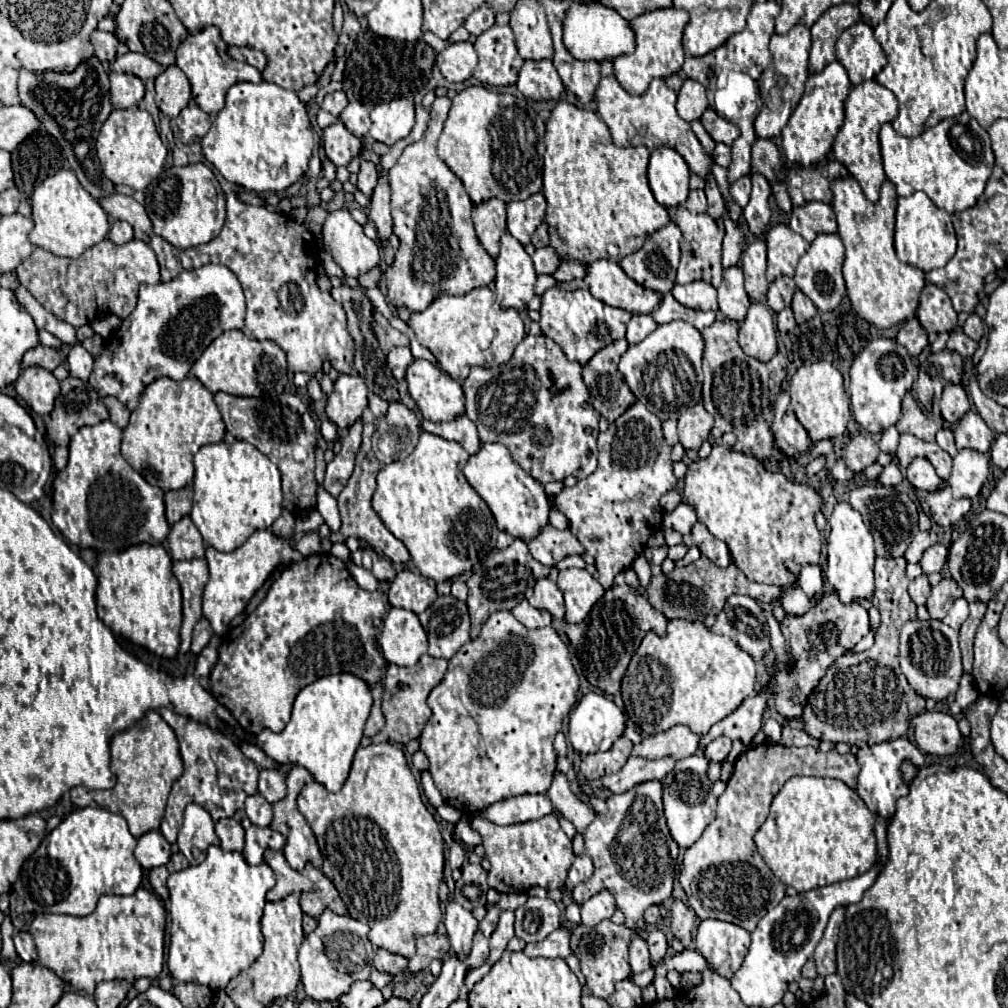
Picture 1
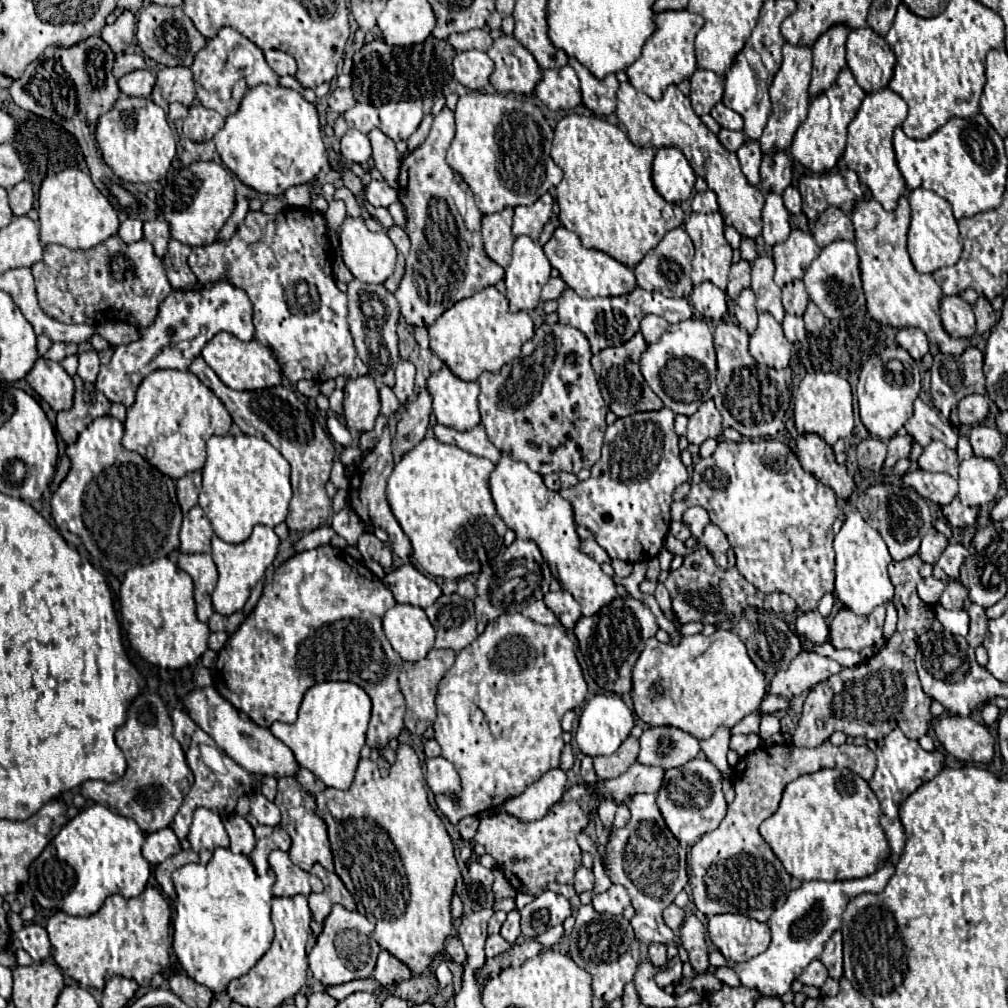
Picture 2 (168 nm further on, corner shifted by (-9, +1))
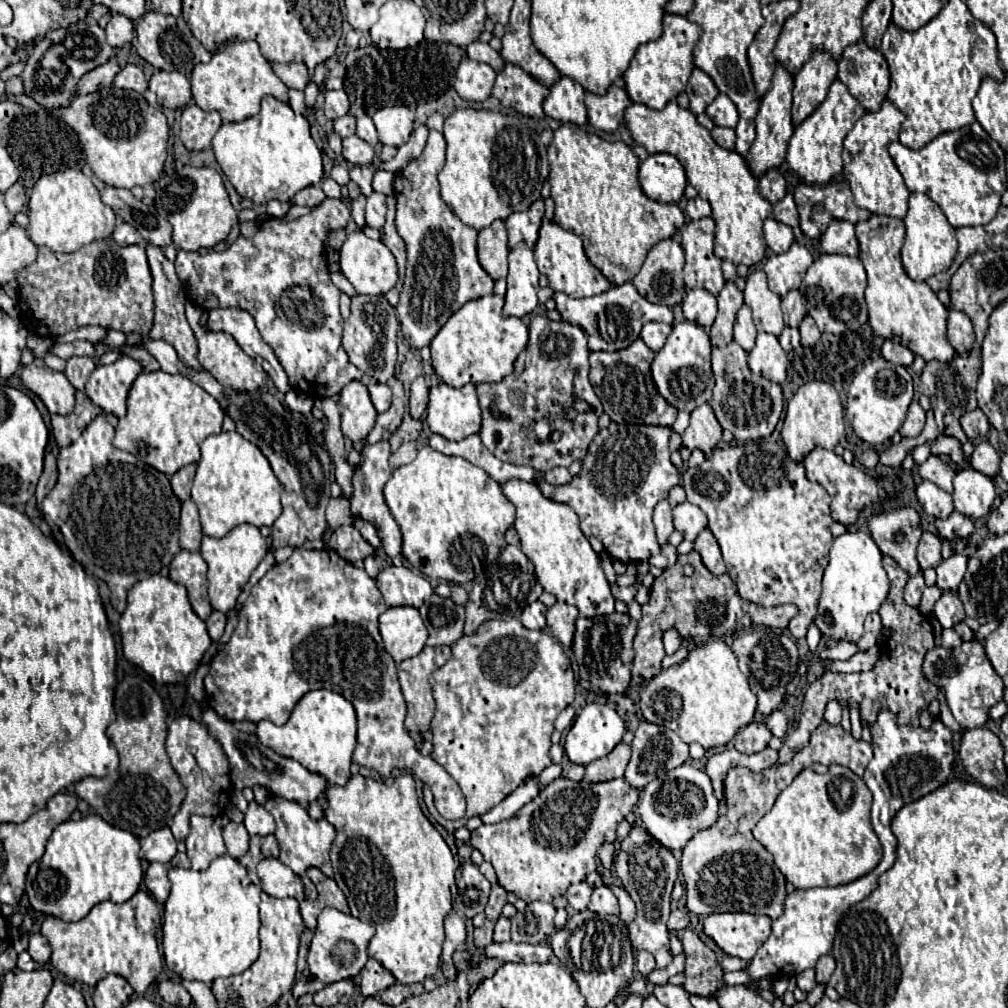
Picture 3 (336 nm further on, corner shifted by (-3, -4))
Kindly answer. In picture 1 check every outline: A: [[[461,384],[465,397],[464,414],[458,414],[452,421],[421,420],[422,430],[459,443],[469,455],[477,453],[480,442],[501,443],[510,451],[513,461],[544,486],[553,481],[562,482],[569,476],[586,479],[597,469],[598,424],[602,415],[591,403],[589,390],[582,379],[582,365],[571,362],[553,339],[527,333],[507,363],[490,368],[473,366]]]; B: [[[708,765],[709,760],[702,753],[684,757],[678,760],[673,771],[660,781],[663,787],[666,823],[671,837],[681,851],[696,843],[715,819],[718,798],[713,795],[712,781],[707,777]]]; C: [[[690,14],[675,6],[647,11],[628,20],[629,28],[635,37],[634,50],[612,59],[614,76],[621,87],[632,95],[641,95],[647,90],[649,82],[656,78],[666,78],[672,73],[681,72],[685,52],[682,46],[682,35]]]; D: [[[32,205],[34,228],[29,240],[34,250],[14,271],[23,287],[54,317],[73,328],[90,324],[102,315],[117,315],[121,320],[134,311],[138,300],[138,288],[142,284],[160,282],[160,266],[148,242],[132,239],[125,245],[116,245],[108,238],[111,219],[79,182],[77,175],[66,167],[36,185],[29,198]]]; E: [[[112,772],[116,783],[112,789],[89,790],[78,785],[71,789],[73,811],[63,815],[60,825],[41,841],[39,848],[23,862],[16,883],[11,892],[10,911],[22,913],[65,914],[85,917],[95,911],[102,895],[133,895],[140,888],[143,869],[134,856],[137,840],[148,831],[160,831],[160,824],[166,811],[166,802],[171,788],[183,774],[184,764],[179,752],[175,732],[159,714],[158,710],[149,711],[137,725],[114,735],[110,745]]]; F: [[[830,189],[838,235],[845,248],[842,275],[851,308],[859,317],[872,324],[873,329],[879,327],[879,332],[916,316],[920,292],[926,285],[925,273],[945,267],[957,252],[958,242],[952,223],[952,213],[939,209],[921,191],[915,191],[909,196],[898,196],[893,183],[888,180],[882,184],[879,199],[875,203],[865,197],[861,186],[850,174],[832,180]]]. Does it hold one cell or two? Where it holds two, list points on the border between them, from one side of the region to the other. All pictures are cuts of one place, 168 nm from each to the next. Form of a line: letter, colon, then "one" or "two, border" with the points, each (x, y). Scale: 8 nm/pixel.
A: two, border (463, 414), (476, 427), (480, 441)
B: one
C: one
D: two, border (107, 238), (103, 238), (90, 246), (75, 258), (58, 256), (45, 248), (34, 246)
E: two, border (73, 807), (95, 804), (120, 814), (126, 822), (128, 830), (137, 838)
F: two, border (898, 196), (894, 212), (894, 251), (898, 258), (917, 266), (925, 272)

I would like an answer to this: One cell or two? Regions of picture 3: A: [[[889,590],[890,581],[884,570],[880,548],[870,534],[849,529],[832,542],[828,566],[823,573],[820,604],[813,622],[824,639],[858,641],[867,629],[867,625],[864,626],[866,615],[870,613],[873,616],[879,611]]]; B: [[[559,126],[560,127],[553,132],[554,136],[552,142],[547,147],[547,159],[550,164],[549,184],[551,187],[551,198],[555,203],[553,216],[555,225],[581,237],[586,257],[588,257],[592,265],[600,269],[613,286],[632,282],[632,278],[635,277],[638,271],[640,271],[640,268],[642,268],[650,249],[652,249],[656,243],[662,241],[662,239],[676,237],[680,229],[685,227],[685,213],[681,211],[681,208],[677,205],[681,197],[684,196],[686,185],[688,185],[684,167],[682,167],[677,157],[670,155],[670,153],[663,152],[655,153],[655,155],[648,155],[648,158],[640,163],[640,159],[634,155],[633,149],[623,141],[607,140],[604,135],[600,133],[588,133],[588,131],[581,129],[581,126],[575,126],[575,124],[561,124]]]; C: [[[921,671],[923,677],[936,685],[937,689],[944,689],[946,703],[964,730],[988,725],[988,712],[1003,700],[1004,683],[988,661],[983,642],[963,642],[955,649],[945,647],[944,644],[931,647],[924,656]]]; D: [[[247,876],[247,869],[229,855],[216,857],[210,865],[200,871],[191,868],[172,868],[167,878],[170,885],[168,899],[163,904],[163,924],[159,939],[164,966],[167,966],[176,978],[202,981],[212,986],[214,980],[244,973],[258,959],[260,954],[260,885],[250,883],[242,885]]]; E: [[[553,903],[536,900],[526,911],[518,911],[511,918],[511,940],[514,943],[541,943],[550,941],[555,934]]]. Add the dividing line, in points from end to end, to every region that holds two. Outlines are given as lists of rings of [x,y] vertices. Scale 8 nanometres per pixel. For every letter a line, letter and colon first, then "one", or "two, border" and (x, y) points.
A: one
B: two, border (641, 163), (638, 166), (638, 181), (641, 190), (658, 202), (676, 204)
C: one
D: one
E: one

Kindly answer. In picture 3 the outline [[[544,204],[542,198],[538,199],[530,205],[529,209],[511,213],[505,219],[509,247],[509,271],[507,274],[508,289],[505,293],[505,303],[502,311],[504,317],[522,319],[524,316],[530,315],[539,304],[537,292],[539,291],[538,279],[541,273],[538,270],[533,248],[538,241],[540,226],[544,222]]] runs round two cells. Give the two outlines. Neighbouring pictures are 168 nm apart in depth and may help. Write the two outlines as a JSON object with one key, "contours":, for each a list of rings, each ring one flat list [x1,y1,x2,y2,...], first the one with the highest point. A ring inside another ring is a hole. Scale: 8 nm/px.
{"contours":[[[544,200,534,201,530,208,522,212,511,213,505,219,509,250,524,241,530,249,536,245,539,237,540,226,544,222]],[[521,241,509,250,509,271,507,290,502,315,504,317,523,318,530,315,538,306,540,270,534,256,534,250]]]}

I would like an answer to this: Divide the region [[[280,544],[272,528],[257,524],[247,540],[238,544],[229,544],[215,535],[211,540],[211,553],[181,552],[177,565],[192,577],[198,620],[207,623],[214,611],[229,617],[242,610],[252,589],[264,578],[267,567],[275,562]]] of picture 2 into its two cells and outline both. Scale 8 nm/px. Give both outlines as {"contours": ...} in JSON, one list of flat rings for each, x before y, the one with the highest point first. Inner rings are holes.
{"contours":[[[257,524,247,540,238,544,229,544,221,540,218,535,211,540,211,556,217,566,218,580,214,592,212,592,212,604,214,611,229,617,231,614,242,610,251,595,257,582,263,579,265,571,277,556,281,540,272,528]],[[185,552,179,554,177,562,178,567,192,577,197,618,207,623,214,614,211,598,218,580,216,563,211,553]]]}

